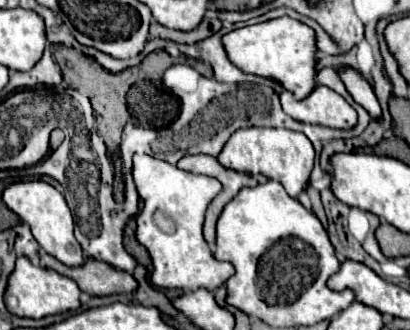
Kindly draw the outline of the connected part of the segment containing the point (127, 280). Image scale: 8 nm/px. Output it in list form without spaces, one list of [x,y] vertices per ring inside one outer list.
[[[48,253],[40,255],[40,265],[50,267],[70,279],[76,281],[80,291],[88,295],[112,295],[112,293],[132,293],[138,283],[130,273],[116,271],[108,263],[102,263],[98,259],[86,259],[84,265],[78,267],[66,267],[64,263],[58,263]]]

